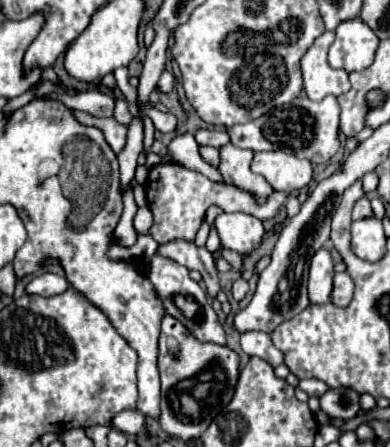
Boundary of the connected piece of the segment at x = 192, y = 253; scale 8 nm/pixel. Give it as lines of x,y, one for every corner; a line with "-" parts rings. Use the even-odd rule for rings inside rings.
170,241
170,245
158,245
158,253
170,257
188,269
198,269
208,287
208,295
214,297
218,291
218,277
212,253
206,247
196,247
192,241

